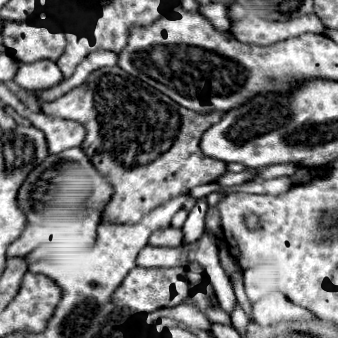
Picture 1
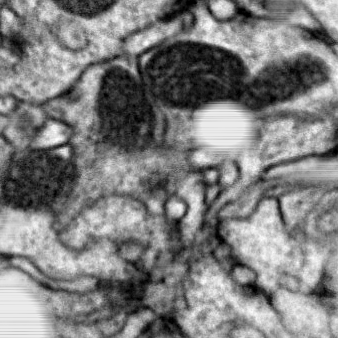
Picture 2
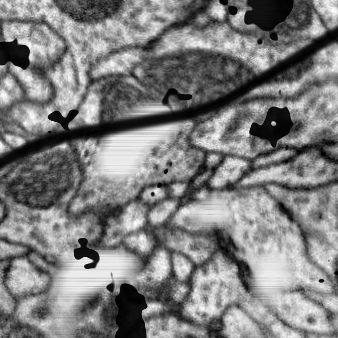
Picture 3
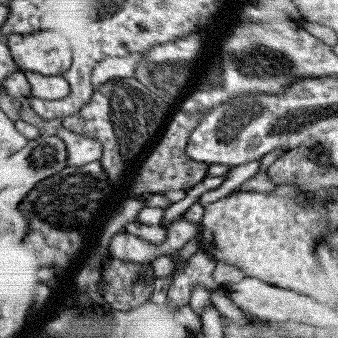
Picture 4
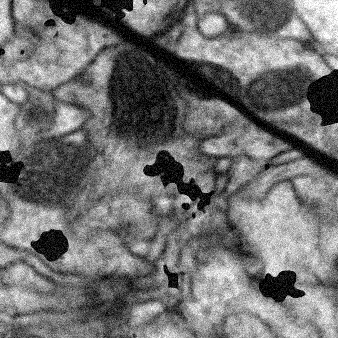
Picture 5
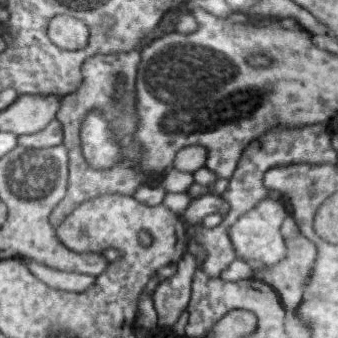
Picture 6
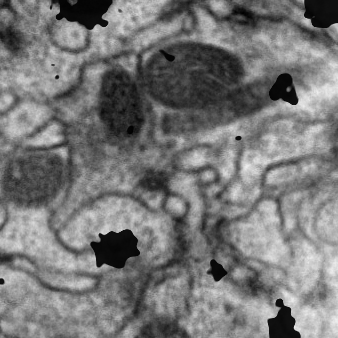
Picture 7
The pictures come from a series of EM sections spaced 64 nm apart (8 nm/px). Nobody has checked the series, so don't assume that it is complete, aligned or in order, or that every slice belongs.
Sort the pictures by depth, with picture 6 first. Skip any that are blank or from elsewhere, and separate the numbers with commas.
6, 7, 2, 5, 3, 4, 1

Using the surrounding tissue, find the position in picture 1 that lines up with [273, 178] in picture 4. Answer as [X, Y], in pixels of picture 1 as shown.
[291, 188]

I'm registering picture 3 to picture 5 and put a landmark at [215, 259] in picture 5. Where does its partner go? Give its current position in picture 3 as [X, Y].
[207, 260]

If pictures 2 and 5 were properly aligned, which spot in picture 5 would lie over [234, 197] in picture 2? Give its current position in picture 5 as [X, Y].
[245, 182]

